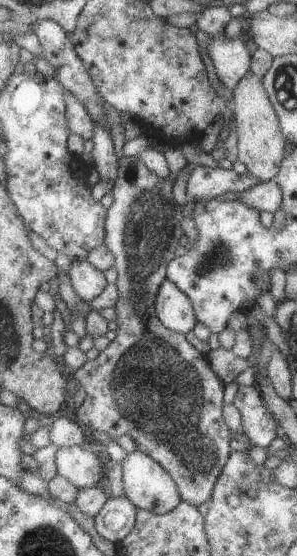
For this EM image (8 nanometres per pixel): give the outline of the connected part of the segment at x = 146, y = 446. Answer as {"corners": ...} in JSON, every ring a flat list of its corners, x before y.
{"corners":[[123,155,119,160,119,178,115,181,114,187,111,189,114,200,108,209,107,217,107,238,105,244,114,252,116,256,116,265,118,271,118,278,116,285,119,289,119,300,117,306,114,308,116,311,117,320,117,336,114,341,104,348,97,358,88,360,80,369,71,371,72,377,75,382,83,385,86,393,83,404,75,410,77,421,82,425,86,425,92,431,102,431,110,438,122,437,122,435,130,436,136,443,138,449,152,456,174,479,178,484,183,501,191,503,194,507,200,507,202,503,211,502,212,496,215,494,215,485,219,482,220,476,223,474,224,466,227,465,228,460,231,458,233,449,230,448,230,441,232,441,232,431,230,427,226,425,224,421,224,386,225,383,222,378,213,370,210,364,209,356,205,353,200,353,188,339,185,334,172,331,168,329,162,320,158,317,157,311,157,299,159,297,159,291,163,283,167,279,168,264,171,260,176,259,176,251,180,247,180,239,184,235,184,227,182,227,182,221,184,221,184,215,182,214,182,206,176,203,172,189,174,189,174,180,165,180,159,175,156,175,151,168,149,168,144,160,141,160,138,156,126,156]]}

